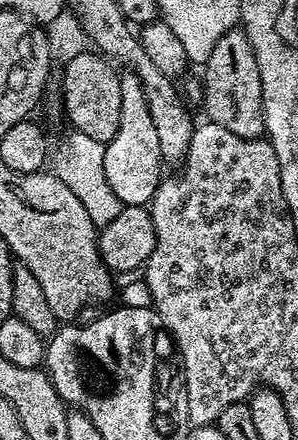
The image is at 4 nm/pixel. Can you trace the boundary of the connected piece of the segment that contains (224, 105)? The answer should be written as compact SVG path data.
M239 27L222 34L202 72L202 105L208 111L207 119L230 130L230 134L238 134L238 138L261 139L265 135L262 78L258 74L258 62L248 35Z

